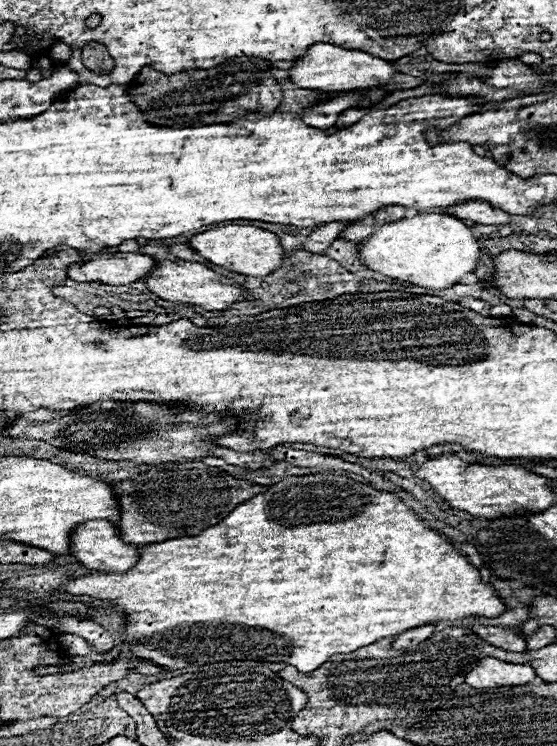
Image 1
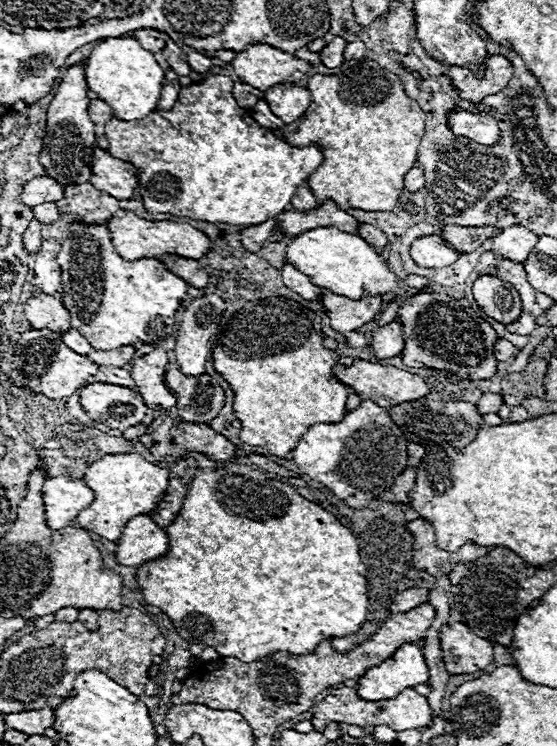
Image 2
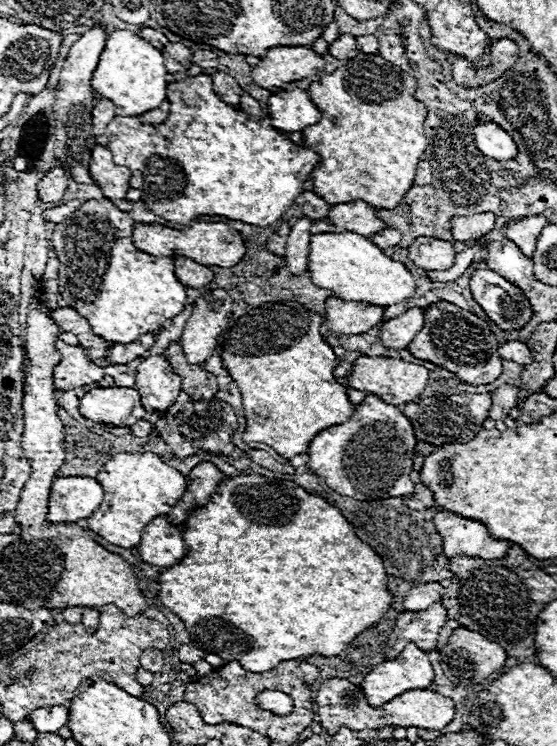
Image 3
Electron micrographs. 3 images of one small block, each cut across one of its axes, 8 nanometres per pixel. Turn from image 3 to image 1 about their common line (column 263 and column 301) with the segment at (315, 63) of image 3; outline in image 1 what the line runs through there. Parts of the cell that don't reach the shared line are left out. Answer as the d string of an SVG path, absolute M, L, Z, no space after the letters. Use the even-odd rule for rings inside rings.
M314 44L300 58L300 62L296 58L296 66L290 68L290 80L298 88L310 88L322 92L350 92L350 90L384 86L394 80L394 74L398 74L398 70L390 60L382 60L378 56L360 50L346 50L334 44Z

